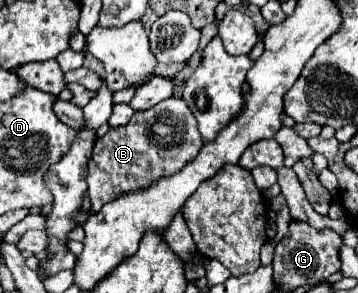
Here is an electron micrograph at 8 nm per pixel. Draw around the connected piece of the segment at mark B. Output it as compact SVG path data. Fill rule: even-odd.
M172 97L172 117L170 111L162 113L156 107L136 111L128 125L110 129L96 141L92 163L88 163L88 197L92 201L92 211L98 213L108 201L118 199L124 193L148 189L158 179L178 173L198 155L202 145L204 141L198 131L196 117L184 99Z

